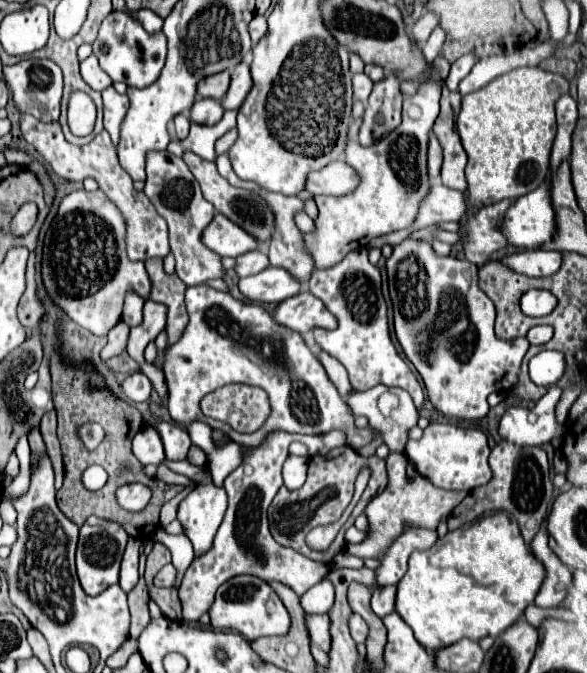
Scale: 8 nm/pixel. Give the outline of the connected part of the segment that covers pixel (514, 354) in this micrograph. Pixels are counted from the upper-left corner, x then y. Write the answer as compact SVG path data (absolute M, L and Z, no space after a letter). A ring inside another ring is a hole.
M405 238L403 242L395 244L393 254L387 260L389 294L393 302L393 312L395 314L415 314L415 316L395 316L397 340L403 346L405 356L413 362L413 366L421 374L425 388L427 388L429 402L445 416L463 418L463 420L483 418L490 409L487 396L491 392L507 392L515 386L521 386L519 368L521 368L523 356L529 350L527 338L499 340L495 336L493 332L495 308L493 308L493 302L485 296L485 292L477 288L479 286L477 272L479 268L471 264L469 260L457 260L455 256L437 256L433 252L431 242L413 240L413 238ZM475 356L481 356L481 360L469 366L469 360Z

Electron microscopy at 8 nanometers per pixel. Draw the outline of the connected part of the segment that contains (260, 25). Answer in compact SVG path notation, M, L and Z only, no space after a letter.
M255 16L255 20L251 20L251 24L249 24L249 32L251 32L253 44L257 44L267 34L267 18Z

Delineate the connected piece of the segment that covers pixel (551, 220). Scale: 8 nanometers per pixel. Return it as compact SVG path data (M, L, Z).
M547 184L517 198L503 218L503 232L511 246L527 250L541 248L555 238L555 208L551 208L551 190Z

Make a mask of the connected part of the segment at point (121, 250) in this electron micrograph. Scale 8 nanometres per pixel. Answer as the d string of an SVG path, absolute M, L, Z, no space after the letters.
M75 190L61 200L57 218L53 220L53 238L45 238L43 246L43 282L49 296L69 314L73 322L87 328L95 336L107 336L111 328L115 328L123 320L123 302L127 292L137 292L143 300L149 300L151 294L151 278L147 276L143 262L133 262L127 256L125 242L125 220L119 214L119 208L103 196L103 192L85 192Z

